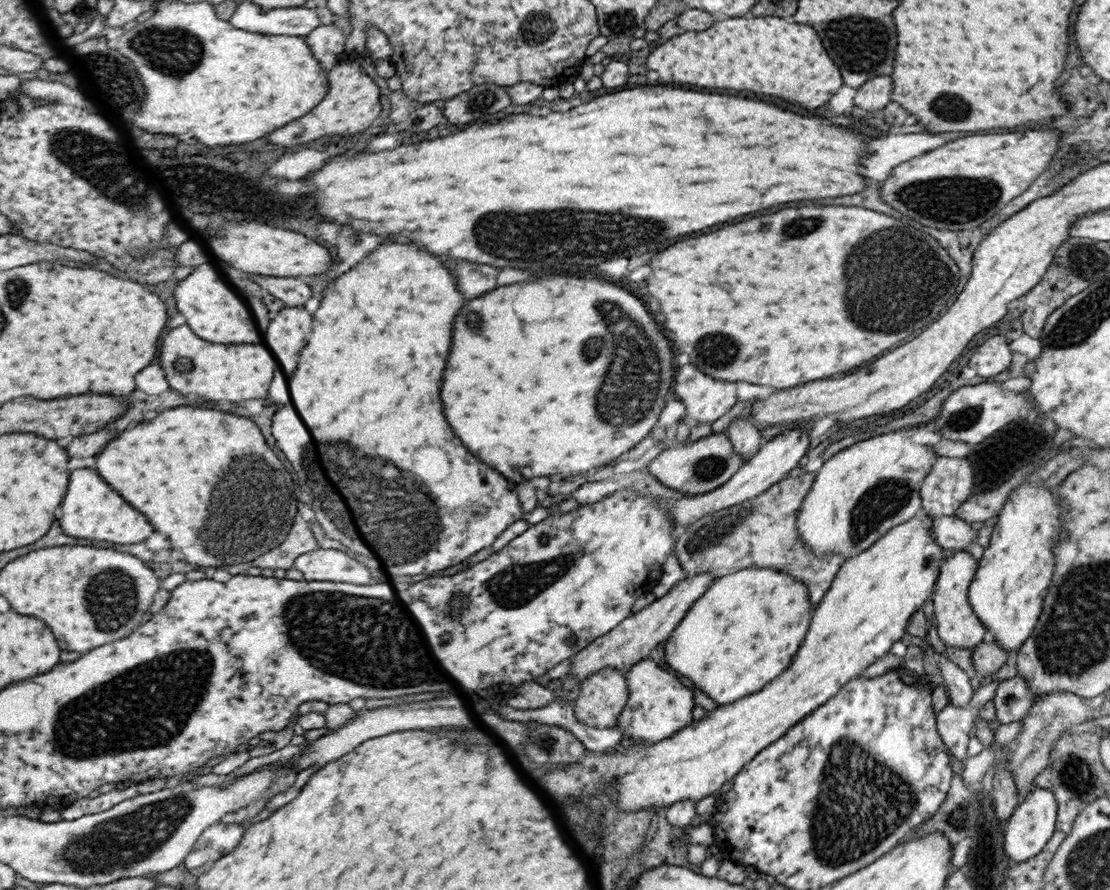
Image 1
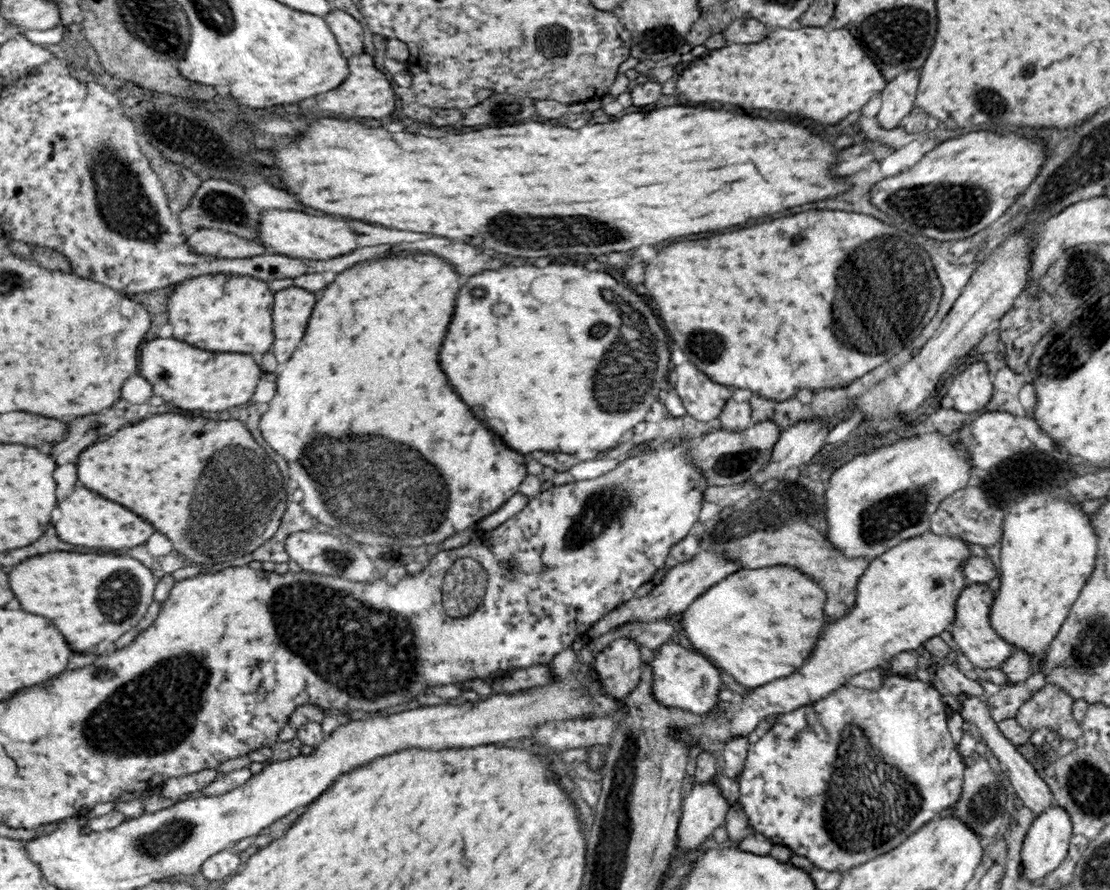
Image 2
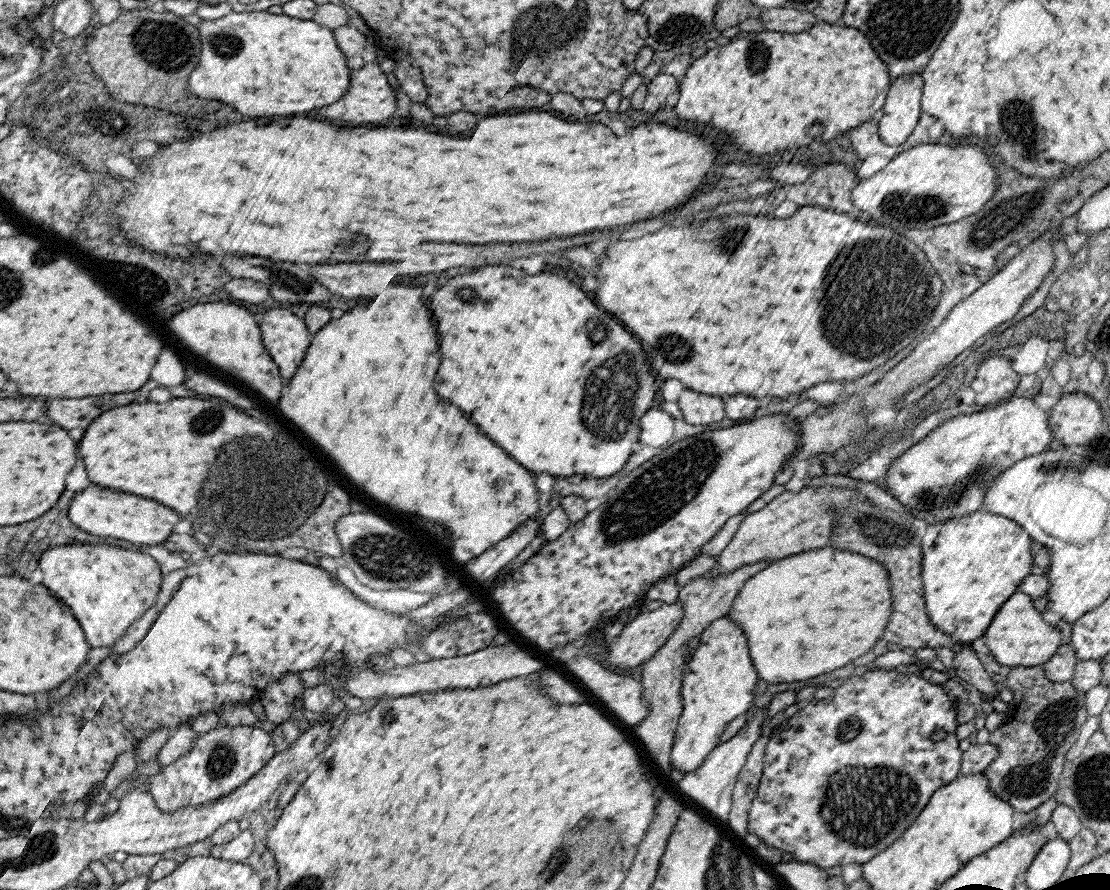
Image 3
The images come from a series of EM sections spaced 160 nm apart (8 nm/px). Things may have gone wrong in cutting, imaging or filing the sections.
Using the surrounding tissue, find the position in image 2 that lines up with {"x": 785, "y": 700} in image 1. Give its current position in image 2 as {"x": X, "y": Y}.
{"x": 788, "y": 689}

